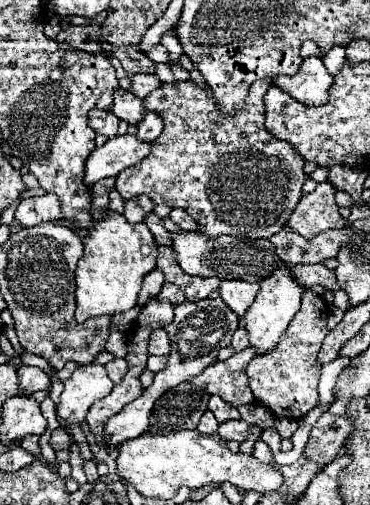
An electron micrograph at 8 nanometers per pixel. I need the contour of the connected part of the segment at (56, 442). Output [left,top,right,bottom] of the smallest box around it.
[50,428,72,450]

